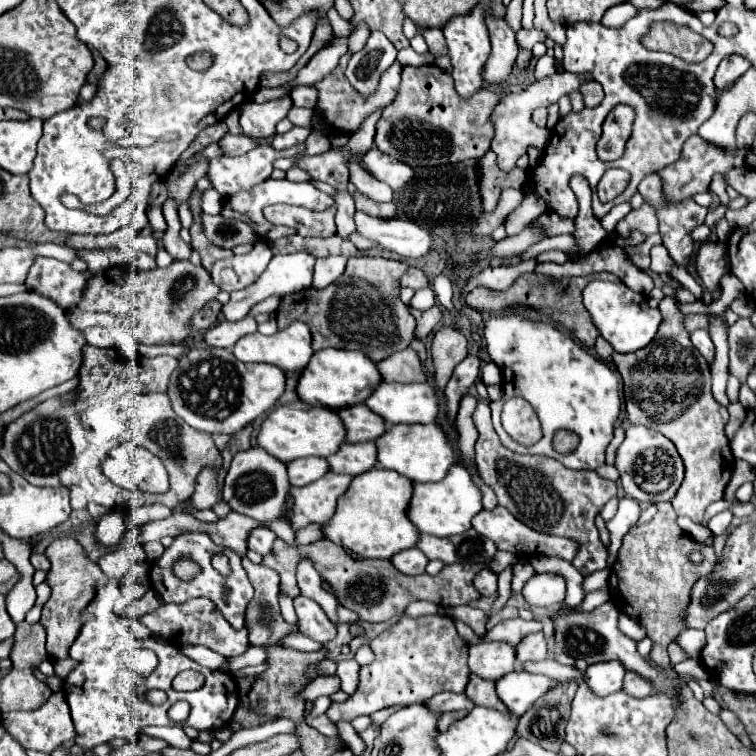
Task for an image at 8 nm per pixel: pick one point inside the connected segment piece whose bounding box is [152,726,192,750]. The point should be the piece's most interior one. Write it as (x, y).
(173, 735)

